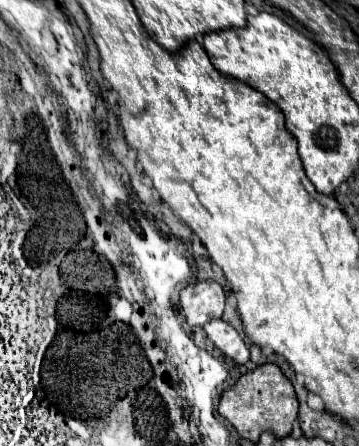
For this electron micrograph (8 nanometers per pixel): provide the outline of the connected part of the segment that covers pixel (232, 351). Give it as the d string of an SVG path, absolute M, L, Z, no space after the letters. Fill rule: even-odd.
M212 320L204 326L208 338L232 360L238 364L246 364L250 360L250 350L244 344L244 340L238 336L238 332L226 324L224 320Z

